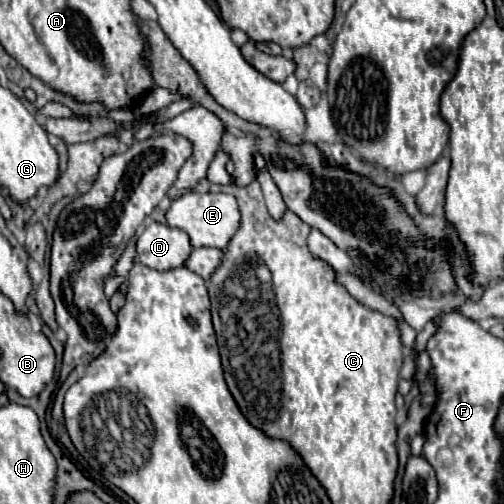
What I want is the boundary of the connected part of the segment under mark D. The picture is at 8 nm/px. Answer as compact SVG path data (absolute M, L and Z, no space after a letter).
M148 224L138 236L138 258L148 268L160 272L174 270L186 264L190 258L190 238L184 230L170 228L166 224Z

